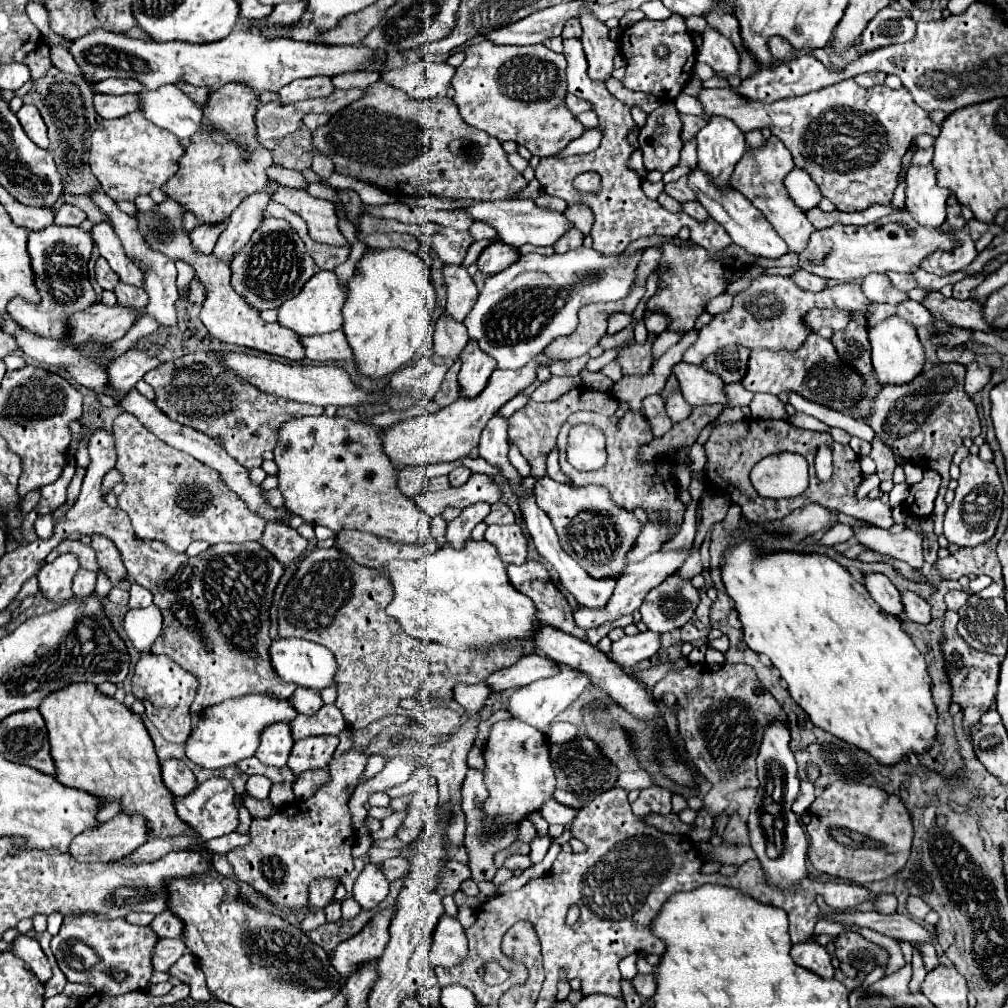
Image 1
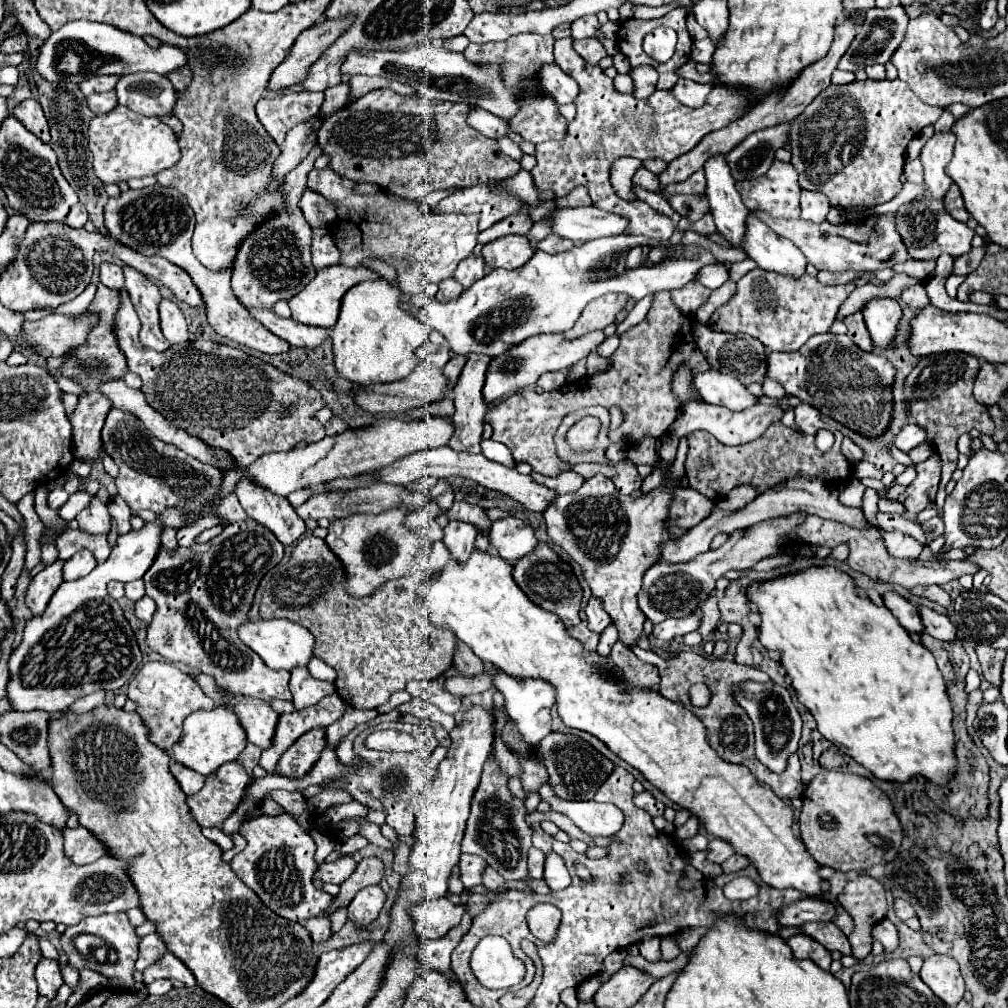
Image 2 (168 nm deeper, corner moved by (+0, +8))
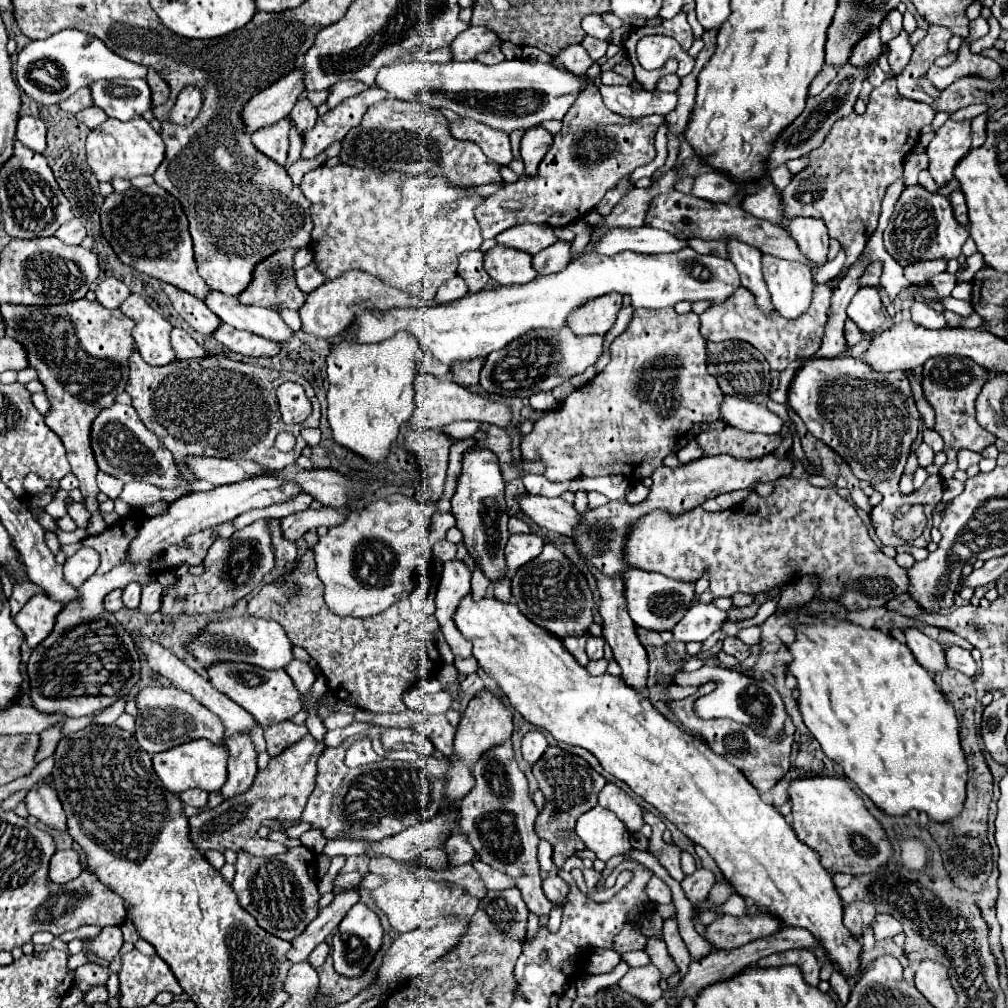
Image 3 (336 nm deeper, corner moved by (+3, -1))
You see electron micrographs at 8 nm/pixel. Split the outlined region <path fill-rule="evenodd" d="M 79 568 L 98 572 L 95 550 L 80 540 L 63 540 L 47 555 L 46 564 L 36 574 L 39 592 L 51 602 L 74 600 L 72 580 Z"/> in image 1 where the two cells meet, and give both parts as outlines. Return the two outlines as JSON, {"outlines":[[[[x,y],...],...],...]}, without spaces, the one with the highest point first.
{"outlines":[[[[63,540],[59,546],[47,555],[46,563],[52,563],[59,557],[60,554],[70,553],[78,558],[79,565],[85,570],[98,572],[100,571],[100,564],[96,557],[95,550],[89,545],[86,546],[80,540]]],[[[60,554],[52,563],[46,563],[36,574],[39,592],[51,602],[74,600],[72,580],[81,568],[74,554]]]]}

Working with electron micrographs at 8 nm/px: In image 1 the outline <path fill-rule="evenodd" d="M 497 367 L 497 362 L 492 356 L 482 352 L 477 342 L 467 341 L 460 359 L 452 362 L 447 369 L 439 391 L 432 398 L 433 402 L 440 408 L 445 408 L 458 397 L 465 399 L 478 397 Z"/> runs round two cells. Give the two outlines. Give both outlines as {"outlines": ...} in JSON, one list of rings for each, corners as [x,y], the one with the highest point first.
{"outlines":[[[[467,341],[462,354],[458,375],[458,397],[471,399],[478,397],[487,386],[487,381],[498,365],[492,356],[482,352],[475,341]]],[[[460,359],[452,362],[444,375],[439,391],[432,398],[433,402],[438,404],[440,408],[445,408],[445,406],[451,405],[452,402],[458,399],[458,375],[461,365]]]]}

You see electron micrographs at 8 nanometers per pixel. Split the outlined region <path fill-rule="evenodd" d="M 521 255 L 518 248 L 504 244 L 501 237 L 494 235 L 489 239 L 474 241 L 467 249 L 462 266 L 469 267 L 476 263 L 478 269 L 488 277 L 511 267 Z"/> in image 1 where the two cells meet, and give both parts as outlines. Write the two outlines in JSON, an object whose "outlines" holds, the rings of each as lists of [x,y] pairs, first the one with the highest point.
{"outlines":[[[[498,235],[492,236],[492,238],[474,241],[471,246],[469,246],[469,249],[467,249],[467,254],[465,256],[465,259],[463,261],[462,266],[469,267],[471,264],[474,264],[477,262],[477,259],[481,255],[482,250],[487,248],[490,244],[494,244],[494,242],[500,242],[501,237]]],[[[503,241],[494,242],[482,250],[476,265],[488,277],[511,267],[519,261],[521,255],[515,246],[504,244]]]]}

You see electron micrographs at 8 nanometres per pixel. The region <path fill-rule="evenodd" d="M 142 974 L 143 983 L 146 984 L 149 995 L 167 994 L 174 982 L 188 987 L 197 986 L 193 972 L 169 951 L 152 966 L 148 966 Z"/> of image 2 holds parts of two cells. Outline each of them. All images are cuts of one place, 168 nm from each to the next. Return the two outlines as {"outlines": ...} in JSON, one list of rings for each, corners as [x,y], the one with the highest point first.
{"outlines":[[[[167,951],[159,961],[153,963],[152,966],[148,966],[142,974],[143,983],[146,985],[157,979],[169,979],[169,981],[184,986],[197,986],[197,980],[193,972],[187,968],[185,963],[179,960],[179,958],[176,958],[173,953],[169,951]]],[[[157,979],[150,984],[147,984],[146,989],[149,995],[162,996],[162,994],[167,994],[171,990],[174,982],[169,981],[169,979]]]]}

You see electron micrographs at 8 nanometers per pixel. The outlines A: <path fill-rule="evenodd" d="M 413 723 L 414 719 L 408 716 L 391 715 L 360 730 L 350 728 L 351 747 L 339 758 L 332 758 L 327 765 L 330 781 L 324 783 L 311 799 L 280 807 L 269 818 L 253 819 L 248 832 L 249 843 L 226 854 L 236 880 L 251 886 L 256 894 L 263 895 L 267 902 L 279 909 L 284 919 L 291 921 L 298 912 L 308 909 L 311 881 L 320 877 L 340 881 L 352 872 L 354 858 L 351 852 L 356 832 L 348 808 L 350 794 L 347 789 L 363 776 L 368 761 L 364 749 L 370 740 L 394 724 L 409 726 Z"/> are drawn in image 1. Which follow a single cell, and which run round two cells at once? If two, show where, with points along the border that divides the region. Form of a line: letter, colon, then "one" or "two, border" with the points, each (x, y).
A: one

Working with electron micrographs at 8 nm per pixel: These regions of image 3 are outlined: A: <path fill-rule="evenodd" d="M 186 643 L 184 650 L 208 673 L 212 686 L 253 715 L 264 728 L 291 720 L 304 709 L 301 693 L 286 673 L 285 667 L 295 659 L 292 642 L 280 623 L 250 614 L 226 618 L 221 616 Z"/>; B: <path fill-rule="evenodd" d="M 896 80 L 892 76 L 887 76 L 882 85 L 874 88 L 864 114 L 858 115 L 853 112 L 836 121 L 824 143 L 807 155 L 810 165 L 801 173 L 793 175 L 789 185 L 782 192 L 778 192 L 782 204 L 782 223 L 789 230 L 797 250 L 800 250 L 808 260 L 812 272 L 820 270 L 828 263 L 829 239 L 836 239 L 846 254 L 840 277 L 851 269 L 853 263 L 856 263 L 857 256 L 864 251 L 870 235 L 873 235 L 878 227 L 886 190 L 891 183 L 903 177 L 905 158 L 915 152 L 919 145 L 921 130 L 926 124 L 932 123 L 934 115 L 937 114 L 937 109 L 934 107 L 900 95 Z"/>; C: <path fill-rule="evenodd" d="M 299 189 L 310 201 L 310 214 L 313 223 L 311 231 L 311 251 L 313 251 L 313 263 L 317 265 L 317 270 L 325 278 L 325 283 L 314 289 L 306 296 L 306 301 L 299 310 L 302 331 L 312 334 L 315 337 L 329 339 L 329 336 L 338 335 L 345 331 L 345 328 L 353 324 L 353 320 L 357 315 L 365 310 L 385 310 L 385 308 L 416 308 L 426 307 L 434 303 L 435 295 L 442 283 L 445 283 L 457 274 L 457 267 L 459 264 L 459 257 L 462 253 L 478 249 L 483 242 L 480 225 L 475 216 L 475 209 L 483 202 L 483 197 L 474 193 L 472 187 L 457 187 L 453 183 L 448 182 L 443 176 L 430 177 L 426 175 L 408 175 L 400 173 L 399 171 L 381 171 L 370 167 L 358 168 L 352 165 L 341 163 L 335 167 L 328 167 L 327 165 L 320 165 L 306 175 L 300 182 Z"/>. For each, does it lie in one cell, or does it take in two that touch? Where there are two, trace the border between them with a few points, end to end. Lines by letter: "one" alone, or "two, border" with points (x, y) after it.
A: two, border (284, 668), (264, 669), (247, 662), (222, 661), (216, 662), (205, 669)
B: two, border (786, 225), (795, 217), (820, 219), (824, 223), (829, 238)
C: two, border (325, 280), (348, 270), (365, 270), (383, 282), (419, 294), (431, 302)

